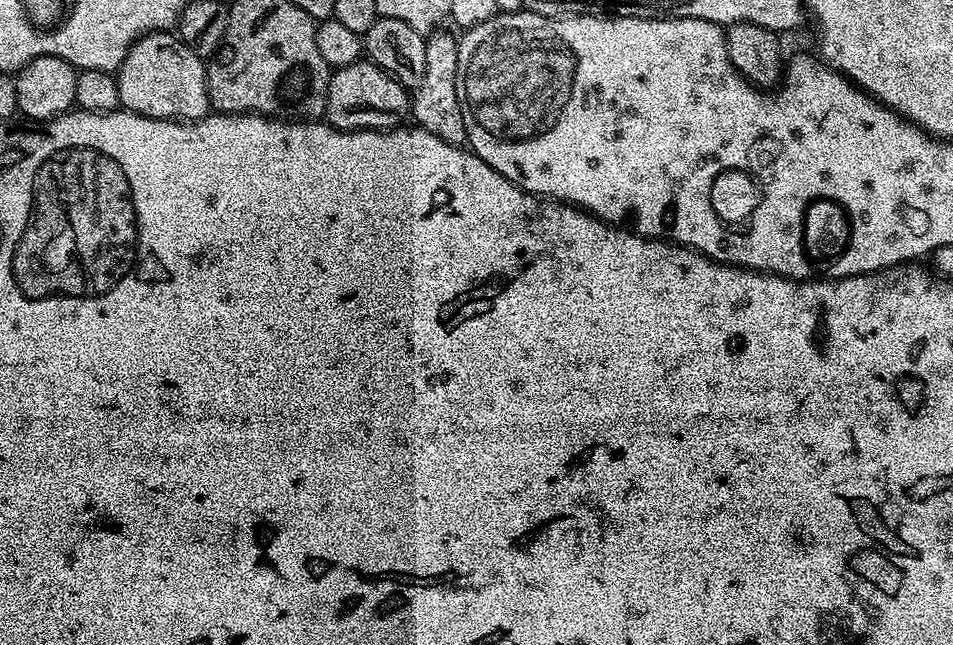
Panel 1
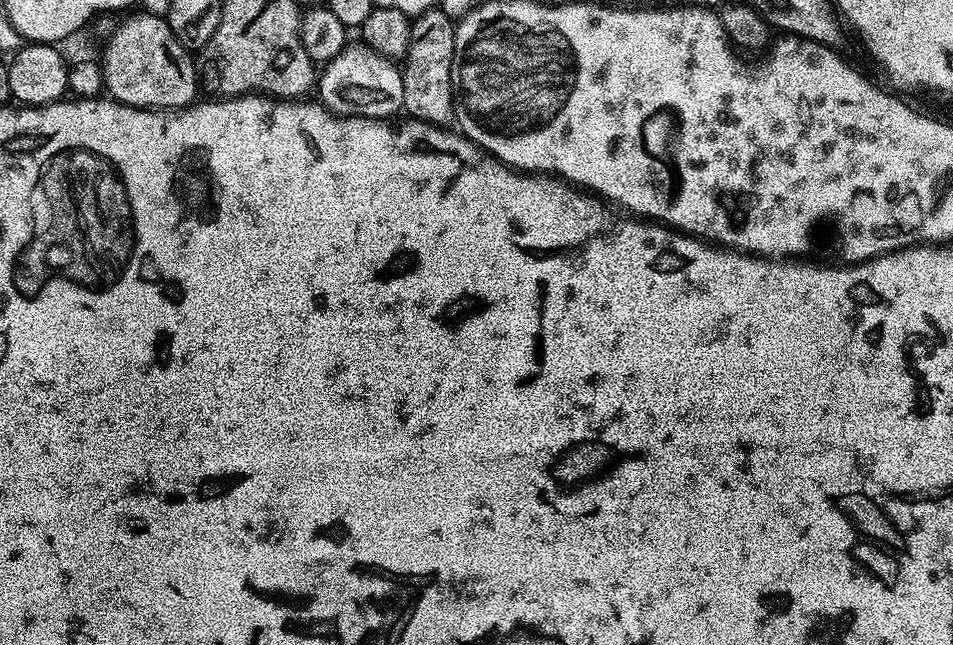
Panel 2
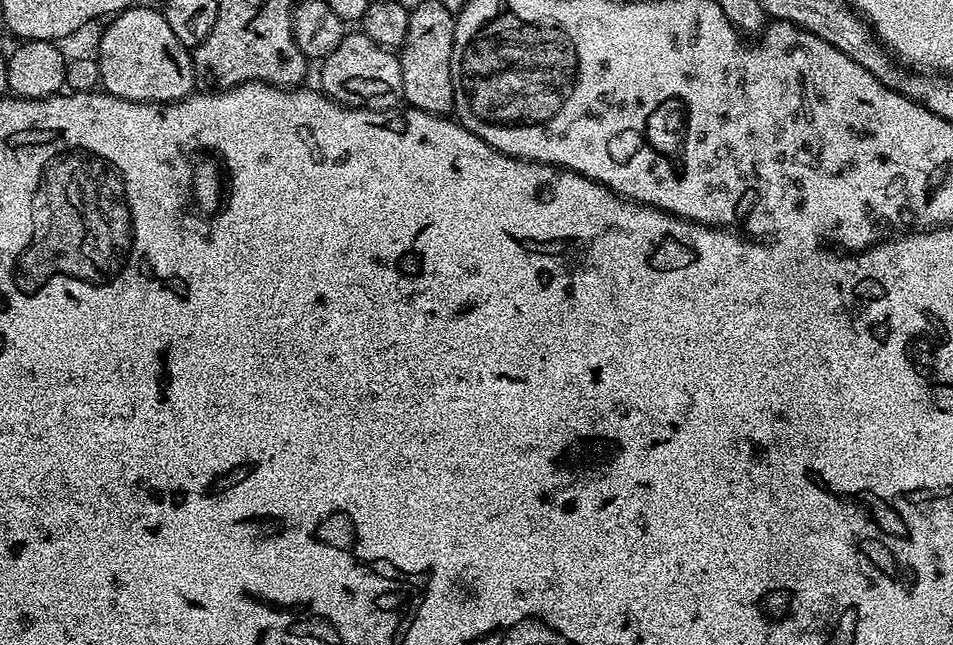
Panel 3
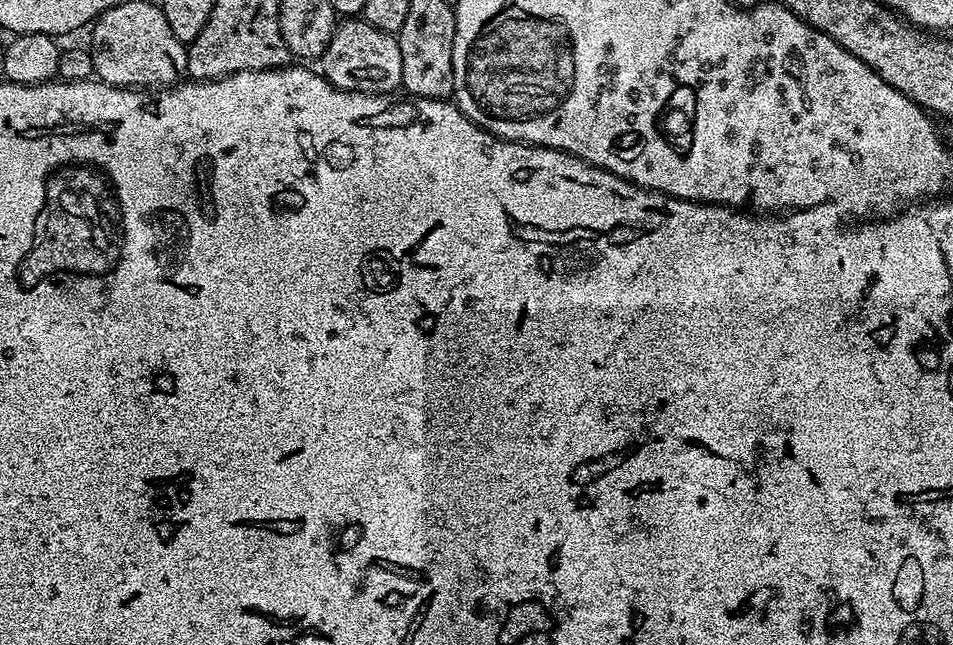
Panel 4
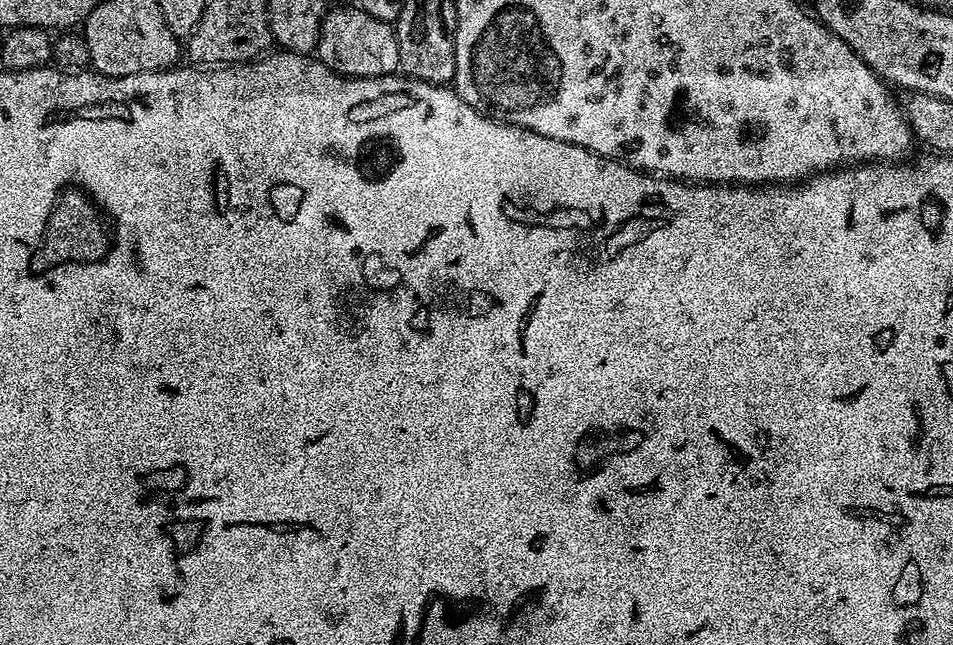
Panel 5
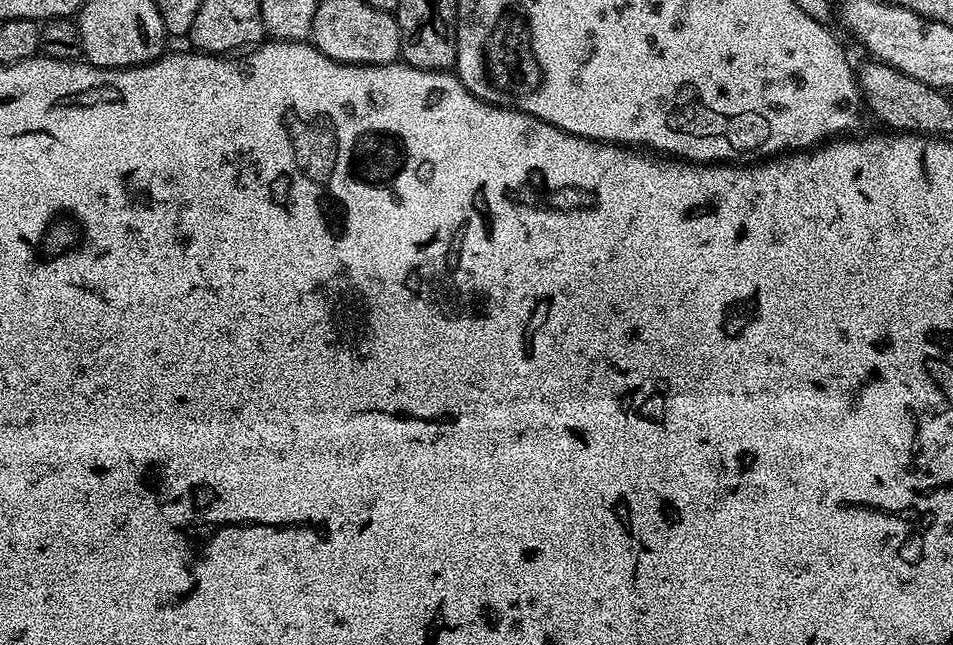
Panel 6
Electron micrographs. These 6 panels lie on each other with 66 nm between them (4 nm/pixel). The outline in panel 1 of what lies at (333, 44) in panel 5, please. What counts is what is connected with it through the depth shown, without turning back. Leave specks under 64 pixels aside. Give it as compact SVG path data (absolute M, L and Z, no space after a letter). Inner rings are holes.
M361 58L355 64L337 68L328 77L327 123L341 130L391 130L401 123L403 116L410 112L409 93L401 87L393 76L382 71L377 64Z

